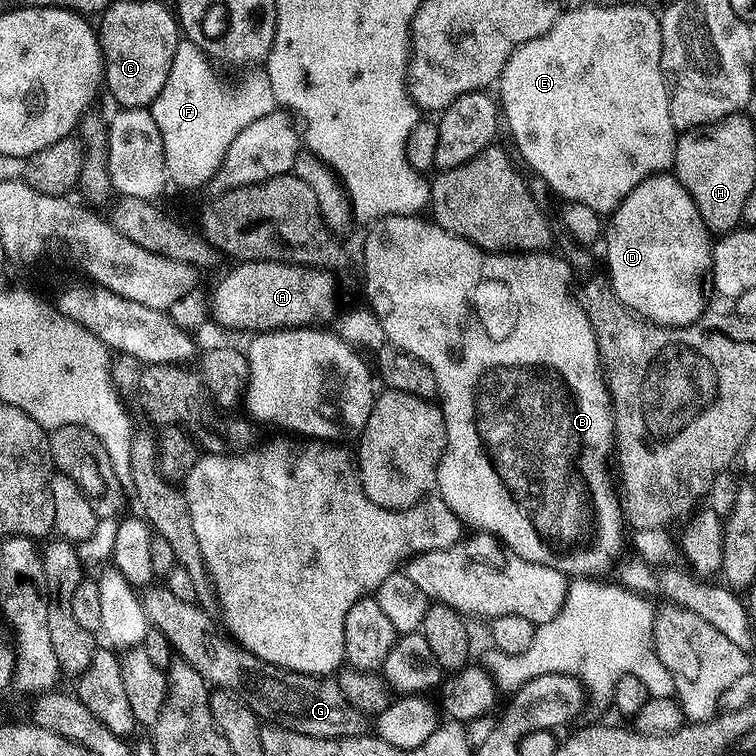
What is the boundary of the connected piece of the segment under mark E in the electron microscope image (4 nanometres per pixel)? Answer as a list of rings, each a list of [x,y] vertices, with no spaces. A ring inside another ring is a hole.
[[[608,4],[605,8],[574,8],[558,17],[554,26],[546,30],[538,38],[518,46],[514,54],[506,62],[498,81],[498,100],[502,105],[502,116],[506,121],[506,128],[512,131],[512,140],[520,151],[519,159],[529,164],[535,175],[541,176],[561,201],[582,202],[582,206],[590,206],[590,210],[601,214],[611,214],[618,205],[648,176],[664,174],[672,168],[674,154],[676,153],[676,138],[678,130],[670,118],[668,105],[669,86],[664,75],[664,68],[660,65],[662,58],[662,30],[660,29],[660,16],[652,13],[650,9],[643,8],[640,4]]]

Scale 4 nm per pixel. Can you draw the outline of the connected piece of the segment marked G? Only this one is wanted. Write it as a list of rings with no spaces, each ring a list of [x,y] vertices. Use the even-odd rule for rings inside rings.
[[[167,586],[146,589],[140,601],[149,625],[162,630],[162,634],[170,638],[173,653],[181,661],[189,664],[209,685],[227,688],[243,696],[258,717],[298,734],[333,738],[365,735],[367,728],[364,727],[370,724],[369,717],[346,702],[346,694],[342,694],[335,679],[307,676],[262,662],[246,649],[228,641],[226,636],[219,636],[209,613],[203,612],[193,601],[176,597]]]

